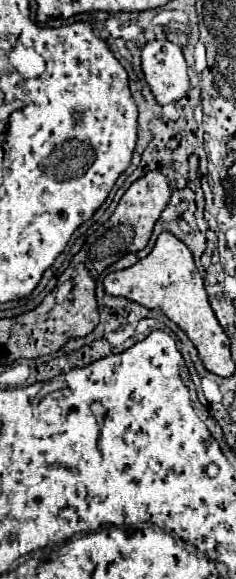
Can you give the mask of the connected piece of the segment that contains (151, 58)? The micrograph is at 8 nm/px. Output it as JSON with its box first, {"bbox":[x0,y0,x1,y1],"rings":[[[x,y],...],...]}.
{"bbox":[142,41,190,105],"rings":[[[148,41],[142,49],[142,71],[158,105],[176,103],[190,89],[182,49],[170,41]]]}

